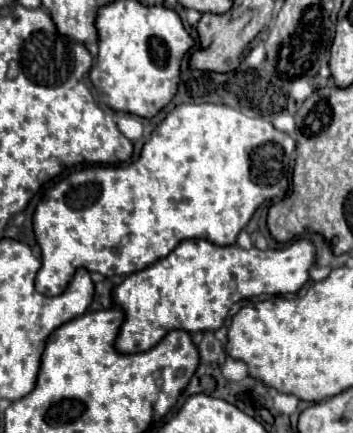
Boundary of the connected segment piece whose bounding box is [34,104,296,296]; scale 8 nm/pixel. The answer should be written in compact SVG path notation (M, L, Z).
M180 104L180 106L176 106L164 118L164 122L152 132L152 138L144 144L142 154L136 162L130 162L130 164L120 166L120 168L88 166L88 168L76 170L44 194L44 198L38 202L36 212L34 212L34 234L36 234L36 240L42 248L42 268L38 270L38 276L36 276L36 290L44 296L58 296L70 284L70 280L78 268L86 268L90 272L100 272L102 276L116 276L116 274L130 276L132 272L140 272L140 270L152 266L156 260L162 260L164 256L168 256L168 252L172 252L172 248L176 248L176 244L180 244L182 240L188 240L188 238L204 238L204 240L210 240L218 246L234 244L236 236L240 234L240 230L244 230L244 226L250 222L254 210L262 202L286 194L286 190L288 190L288 162L290 162L290 156L294 152L294 146L296 146L294 140L286 132L276 130L268 120L246 118L242 112L238 112L230 106L224 106L224 104Z

